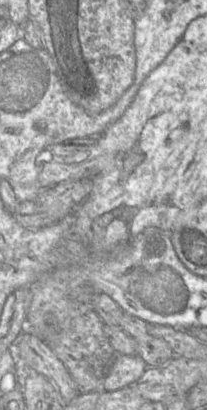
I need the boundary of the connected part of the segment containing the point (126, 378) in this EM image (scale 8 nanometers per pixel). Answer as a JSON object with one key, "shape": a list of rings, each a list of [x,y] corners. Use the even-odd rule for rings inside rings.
{"shape":[[[117,353],[102,385],[103,391],[113,391],[129,386],[137,381],[147,364],[137,355]]]}

